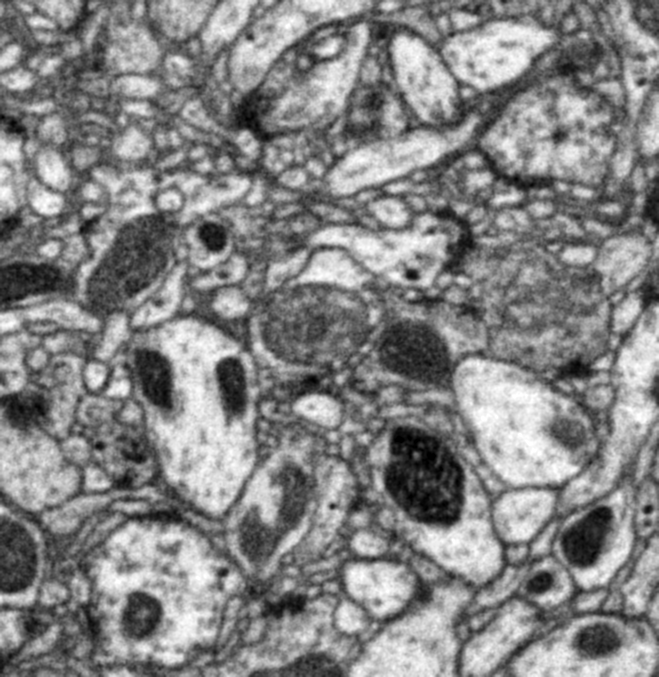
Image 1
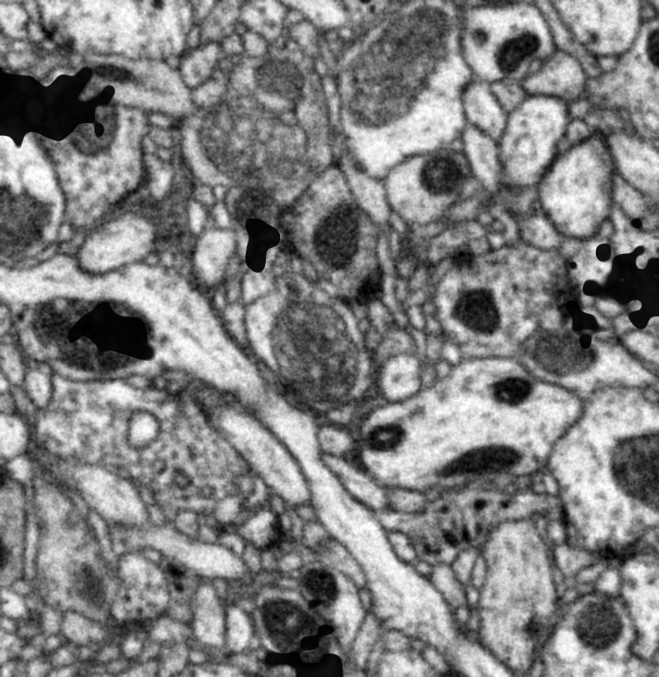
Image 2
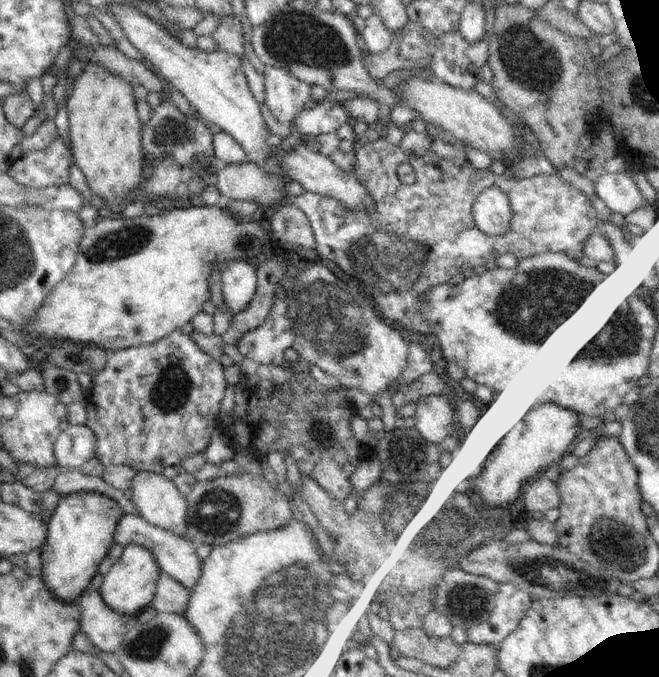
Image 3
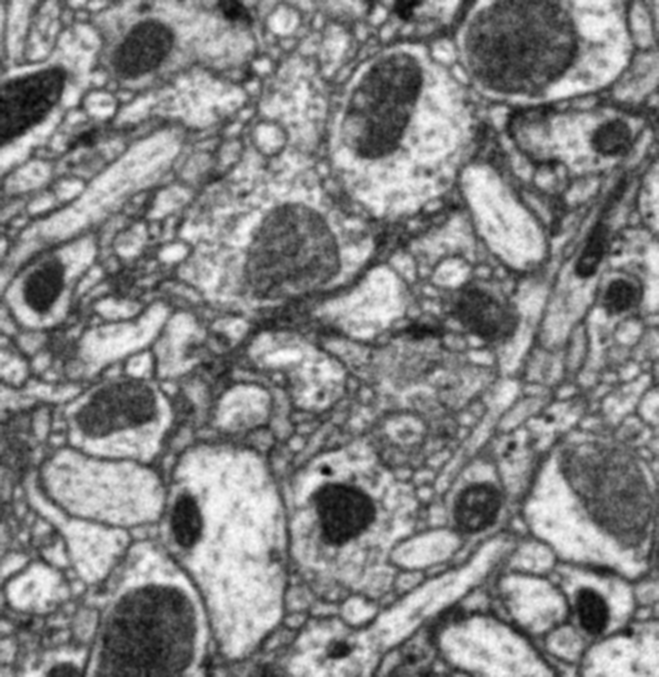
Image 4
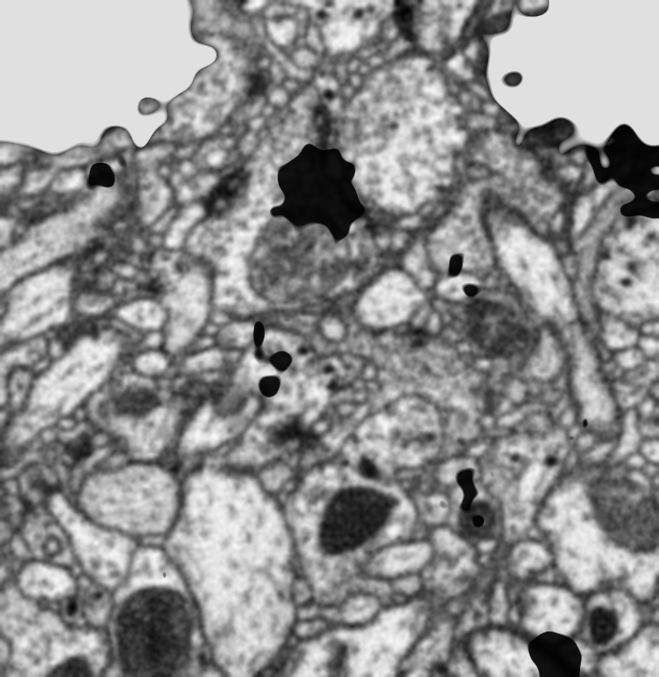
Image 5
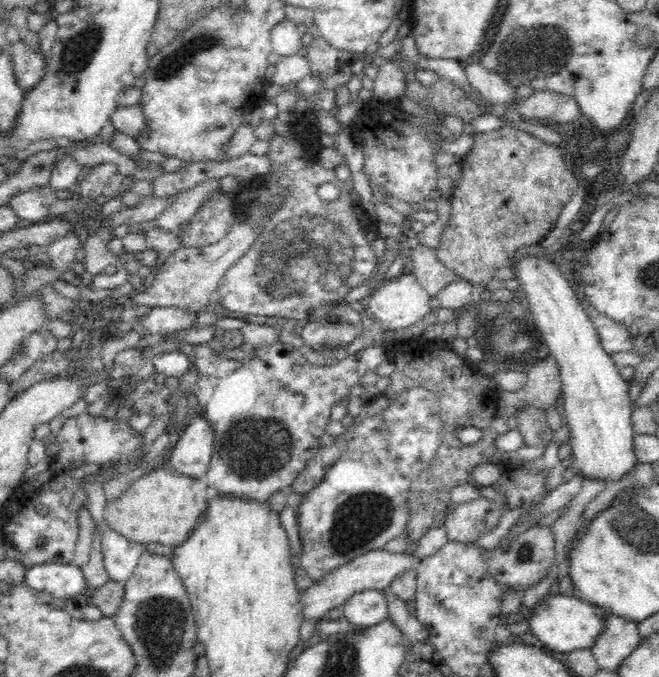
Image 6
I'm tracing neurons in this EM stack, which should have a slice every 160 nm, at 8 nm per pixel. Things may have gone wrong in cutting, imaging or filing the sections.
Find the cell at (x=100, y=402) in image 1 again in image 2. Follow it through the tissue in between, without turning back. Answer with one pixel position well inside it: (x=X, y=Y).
(x=443, y=577)

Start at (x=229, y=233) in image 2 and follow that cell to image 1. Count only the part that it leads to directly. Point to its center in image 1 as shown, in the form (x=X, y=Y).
(x=389, y=211)

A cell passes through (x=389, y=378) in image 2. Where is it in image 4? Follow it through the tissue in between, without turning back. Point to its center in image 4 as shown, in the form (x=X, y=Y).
(x=245, y=407)

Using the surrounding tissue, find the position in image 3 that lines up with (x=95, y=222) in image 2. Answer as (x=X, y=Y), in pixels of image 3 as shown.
(x=591, y=433)

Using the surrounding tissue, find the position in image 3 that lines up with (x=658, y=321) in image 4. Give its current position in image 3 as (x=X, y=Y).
(x=450, y=647)

